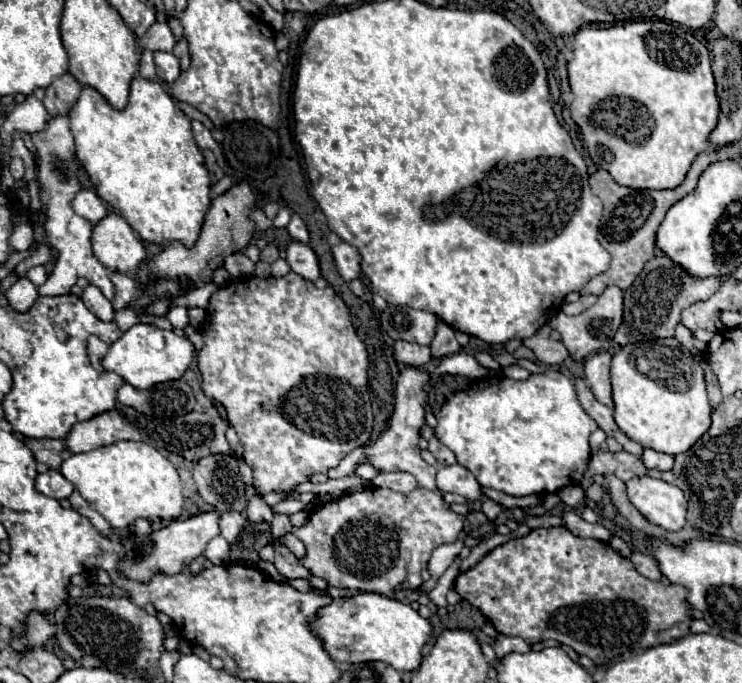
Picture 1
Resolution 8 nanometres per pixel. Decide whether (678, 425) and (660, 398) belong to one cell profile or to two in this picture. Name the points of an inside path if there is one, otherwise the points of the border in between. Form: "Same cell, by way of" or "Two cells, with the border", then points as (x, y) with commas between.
Same cell, by way of (672, 410)

